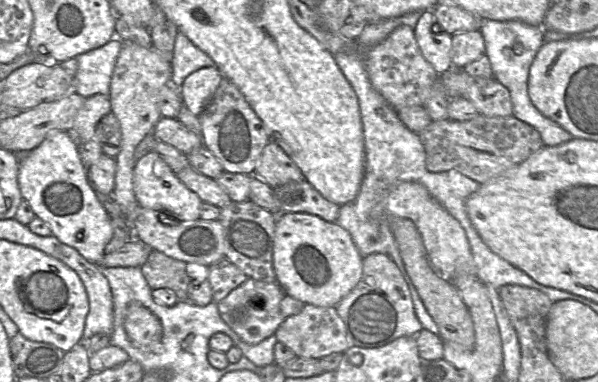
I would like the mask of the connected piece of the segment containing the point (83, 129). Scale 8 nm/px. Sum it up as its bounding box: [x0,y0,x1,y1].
[73,94,111,143]

